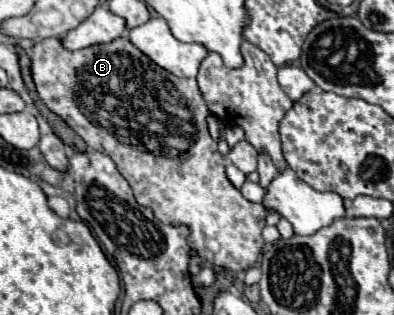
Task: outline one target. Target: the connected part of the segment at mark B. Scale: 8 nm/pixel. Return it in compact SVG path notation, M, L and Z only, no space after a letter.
M50 37L32 47L32 79L38 95L50 111L60 115L90 149L106 153L114 159L140 205L152 209L154 217L162 223L186 225L190 229L188 245L196 249L204 261L234 273L256 265L258 255L266 245L262 229L266 225L268 211L262 203L244 199L242 193L228 181L224 155L218 151L218 143L208 131L206 117L210 115L210 109L194 77L186 79L164 71L126 37L118 37L110 45L92 45L82 51L68 51L58 37Z

